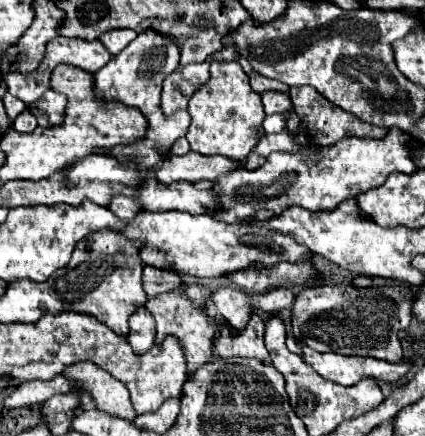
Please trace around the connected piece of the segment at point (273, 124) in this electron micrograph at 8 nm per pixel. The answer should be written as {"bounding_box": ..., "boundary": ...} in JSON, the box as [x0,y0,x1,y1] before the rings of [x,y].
{"bounding_box":[263,116,285,134],"boundary":[[[265,116],[263,120],[263,128],[267,134],[273,134],[273,132],[281,132],[285,130],[285,116]]]}

